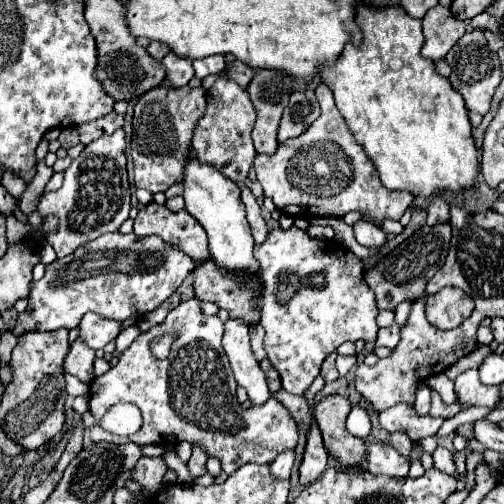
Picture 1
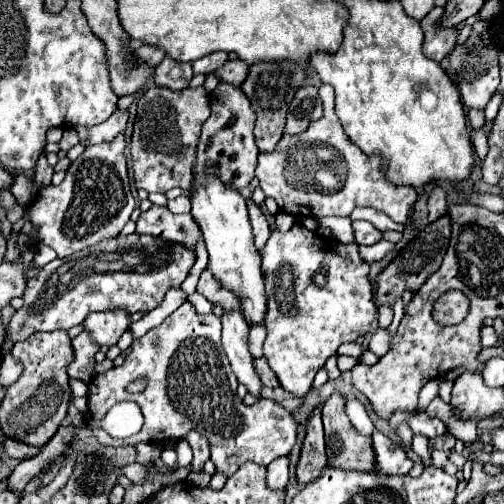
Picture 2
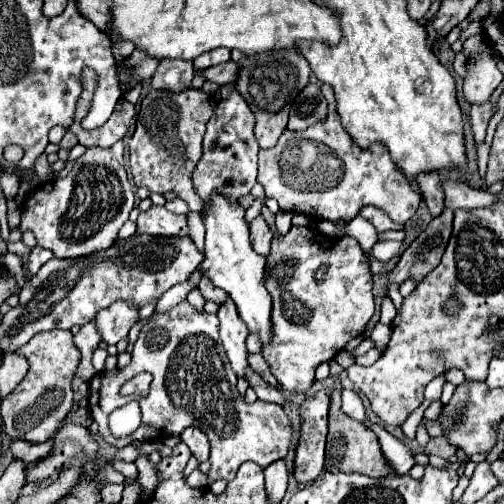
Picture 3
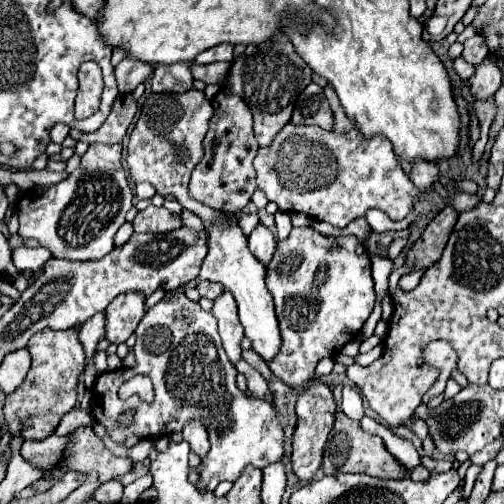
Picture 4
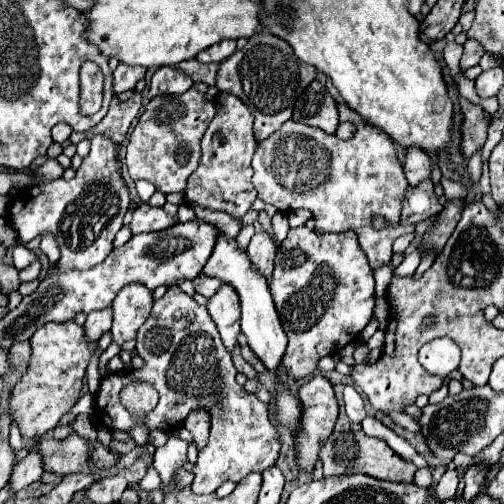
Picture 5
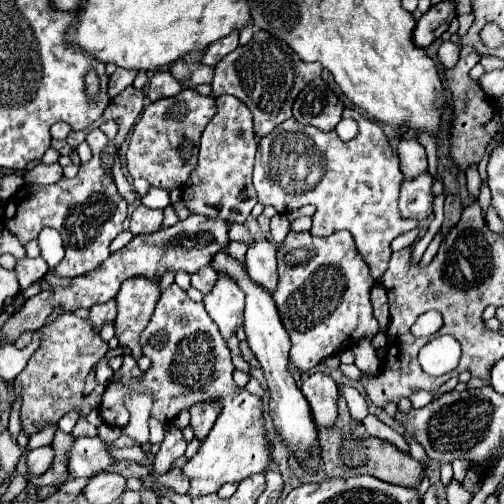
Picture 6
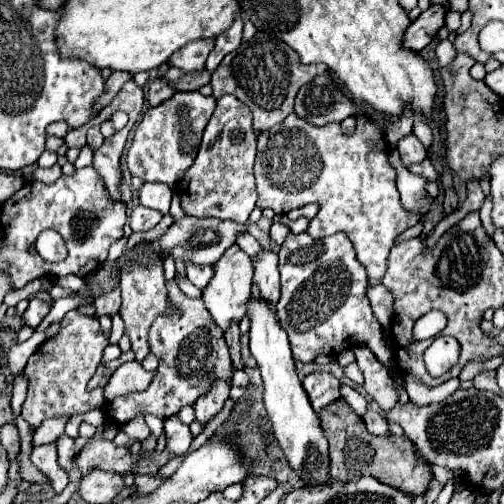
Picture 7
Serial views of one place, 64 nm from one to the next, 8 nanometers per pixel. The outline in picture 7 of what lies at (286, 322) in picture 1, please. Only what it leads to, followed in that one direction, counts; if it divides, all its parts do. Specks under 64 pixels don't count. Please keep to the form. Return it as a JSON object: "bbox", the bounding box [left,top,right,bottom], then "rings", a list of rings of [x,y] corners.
{"bbox":[276,232,392,366],"rings":[[[290,232],[278,252],[278,258],[282,290],[276,314],[282,328],[288,332],[294,360],[310,364],[320,354],[338,356],[342,350],[366,344],[382,364],[388,366],[392,362],[380,322],[374,318],[370,300],[366,298],[366,270],[356,260],[354,246],[344,232],[322,240],[316,240],[306,232]]]}

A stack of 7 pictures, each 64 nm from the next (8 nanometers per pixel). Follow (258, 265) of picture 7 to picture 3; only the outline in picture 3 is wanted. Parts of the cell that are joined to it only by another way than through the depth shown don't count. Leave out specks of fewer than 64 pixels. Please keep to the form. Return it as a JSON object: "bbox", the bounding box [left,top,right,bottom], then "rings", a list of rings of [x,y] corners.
{"bbox":[250,216,272,256],"rings":[[[256,216],[250,224],[250,240],[252,240],[252,248],[256,248],[258,254],[266,256],[270,250],[270,242],[272,242],[272,232],[264,220],[264,216]]]}

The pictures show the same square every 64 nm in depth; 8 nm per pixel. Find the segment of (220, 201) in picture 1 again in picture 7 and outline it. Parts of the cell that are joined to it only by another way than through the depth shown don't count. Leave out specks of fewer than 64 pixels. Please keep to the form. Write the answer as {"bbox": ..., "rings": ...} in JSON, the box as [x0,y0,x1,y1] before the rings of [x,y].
{"bbox":[248,296,328,484],"rings":[[[250,296],[248,300],[248,318],[250,318],[250,352],[258,362],[262,382],[264,382],[264,404],[270,416],[272,432],[282,446],[290,466],[306,480],[306,484],[326,484],[328,480],[328,442],[320,428],[320,418],[310,406],[310,400],[302,388],[300,378],[294,370],[294,358],[290,352],[290,340],[276,320],[272,306],[264,298]]]}

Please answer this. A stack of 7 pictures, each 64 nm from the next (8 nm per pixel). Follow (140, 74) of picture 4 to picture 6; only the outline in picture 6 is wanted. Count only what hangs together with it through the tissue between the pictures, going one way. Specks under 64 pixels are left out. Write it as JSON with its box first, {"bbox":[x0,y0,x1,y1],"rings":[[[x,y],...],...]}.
{"bbox":[108,68,138,98],"rings":[[[118,68],[118,70],[110,76],[110,84],[108,84],[108,94],[110,94],[110,98],[114,98],[116,94],[120,94],[124,88],[132,86],[132,82],[134,82],[136,76],[138,76],[136,70]]]}

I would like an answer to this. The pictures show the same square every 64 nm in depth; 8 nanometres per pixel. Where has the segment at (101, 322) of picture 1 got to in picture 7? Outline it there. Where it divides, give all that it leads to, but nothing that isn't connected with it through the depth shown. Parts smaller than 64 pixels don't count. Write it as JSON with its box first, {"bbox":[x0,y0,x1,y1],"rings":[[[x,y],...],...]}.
{"bbox":[120,258,172,362],"rings":[[[152,258],[148,268],[136,266],[128,272],[122,272],[120,276],[120,290],[122,290],[122,306],[120,306],[120,316],[124,320],[124,334],[130,338],[132,344],[132,352],[134,358],[138,362],[142,362],[148,356],[148,342],[146,342],[146,334],[150,330],[152,320],[160,314],[160,312],[172,312],[170,304],[166,302],[166,282],[164,282],[164,268],[160,264],[160,260]]]}

